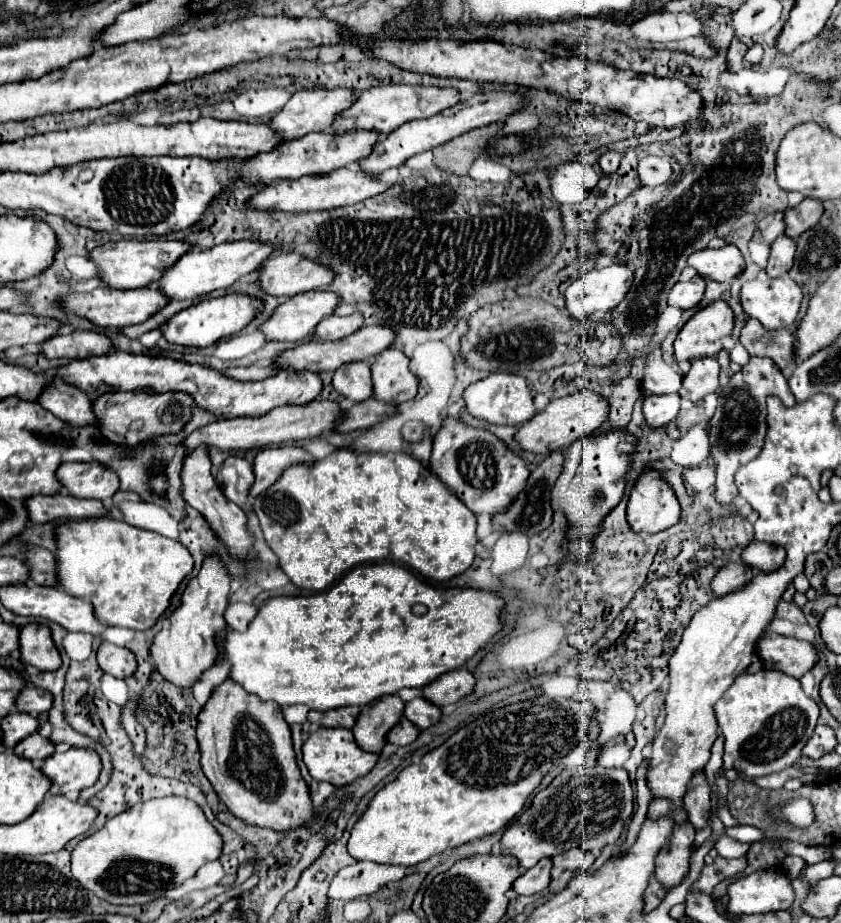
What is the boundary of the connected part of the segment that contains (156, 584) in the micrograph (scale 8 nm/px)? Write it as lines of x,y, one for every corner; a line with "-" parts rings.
108,516
68,520
56,526
58,586
88,598
102,624
148,630
168,608
182,578
192,572
190,552
172,538
130,526

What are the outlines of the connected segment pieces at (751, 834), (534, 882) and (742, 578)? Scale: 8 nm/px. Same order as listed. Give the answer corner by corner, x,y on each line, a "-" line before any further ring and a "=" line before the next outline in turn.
747,825
725,828
724,835
749,845
754,842
764,840
764,834
761,830
757,829
756,827
=
546,858
546,860
540,860
534,868
526,870
512,886
512,890
516,894
522,894
522,896
532,896
536,892
542,892
548,884
550,884
550,868
552,868
552,860
=
728,562
716,572
710,586
712,586
712,592
720,598
720,596
726,596
730,592
736,592
736,590
744,588
752,578
754,578
754,574
746,564

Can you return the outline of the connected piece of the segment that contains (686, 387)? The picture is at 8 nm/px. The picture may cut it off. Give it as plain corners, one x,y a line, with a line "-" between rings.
714,356
710,358
698,358
692,362
692,368
682,378
680,396
690,402
700,402
706,394
712,394
718,390
718,360

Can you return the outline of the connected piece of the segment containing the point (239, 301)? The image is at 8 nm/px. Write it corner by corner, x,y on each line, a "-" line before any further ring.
226,294
222,298
206,298
198,306
190,306
178,314
174,314
164,326
158,330
162,336
178,346
190,346
190,348
206,348
214,342
218,342
224,336
240,332
252,316
256,316
260,310
260,302
242,294

